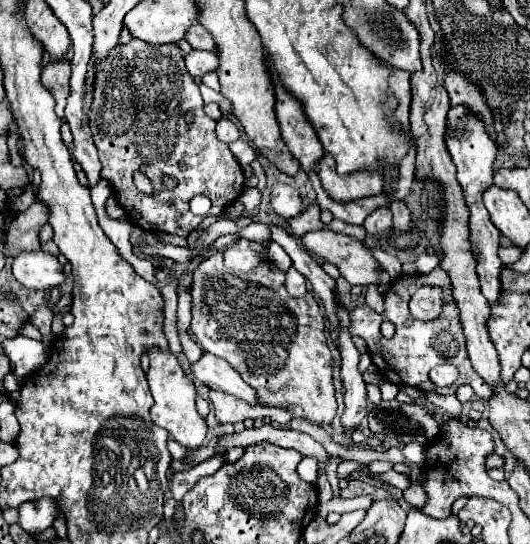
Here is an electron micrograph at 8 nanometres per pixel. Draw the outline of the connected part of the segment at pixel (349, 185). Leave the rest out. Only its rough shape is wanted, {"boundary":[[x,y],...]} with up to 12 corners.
{"boundary":[[324,154],[322,188],[336,202],[354,202],[384,190],[380,174],[336,174]]}

